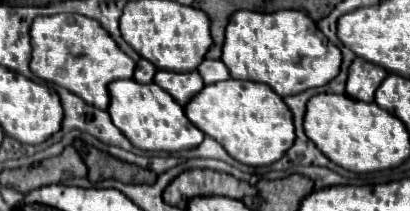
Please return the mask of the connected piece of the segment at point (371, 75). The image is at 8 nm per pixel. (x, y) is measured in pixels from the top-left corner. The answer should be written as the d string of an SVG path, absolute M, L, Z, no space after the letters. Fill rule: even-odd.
M356 58L348 72L346 94L362 102L374 102L374 92L386 76L388 72L382 66L376 66L364 58Z

